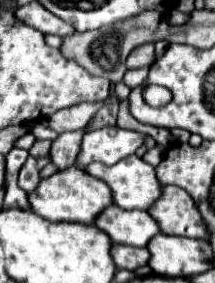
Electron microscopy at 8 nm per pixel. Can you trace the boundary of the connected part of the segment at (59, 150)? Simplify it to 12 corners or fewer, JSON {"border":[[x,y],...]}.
{"border":[[84,131],[62,133],[50,147],[50,163],[74,165]]}

